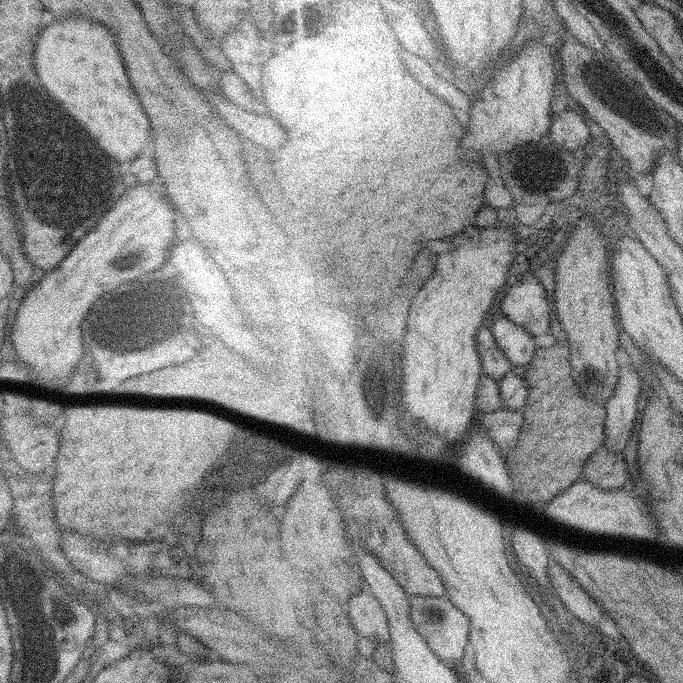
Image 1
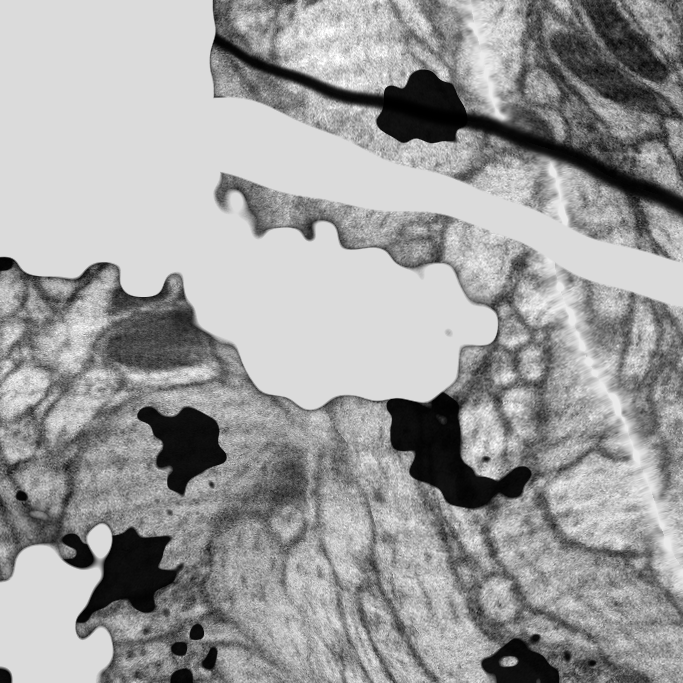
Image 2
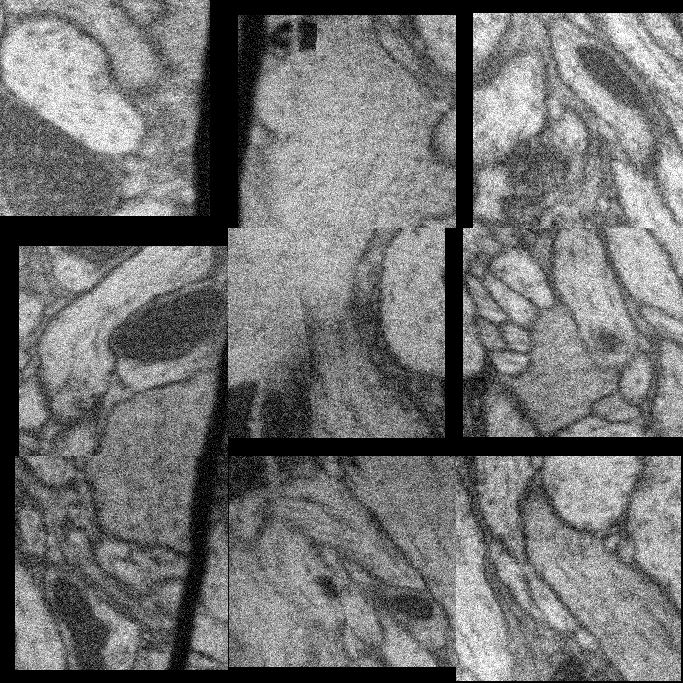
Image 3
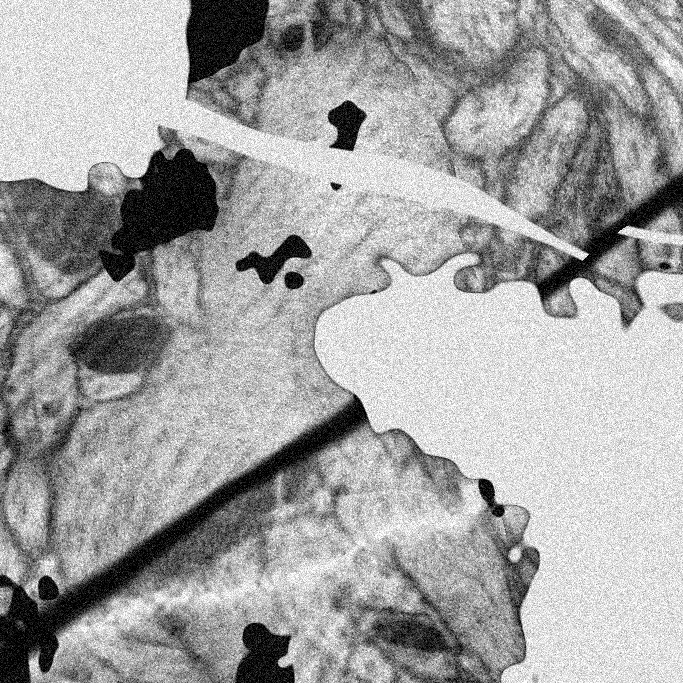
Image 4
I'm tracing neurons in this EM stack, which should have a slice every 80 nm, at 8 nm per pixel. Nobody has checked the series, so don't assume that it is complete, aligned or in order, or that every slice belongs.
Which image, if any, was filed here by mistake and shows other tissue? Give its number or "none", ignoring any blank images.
none

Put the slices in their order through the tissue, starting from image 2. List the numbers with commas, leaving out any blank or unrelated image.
2, 1, 3, 4

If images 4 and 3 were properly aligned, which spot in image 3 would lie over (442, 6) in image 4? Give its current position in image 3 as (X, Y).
(422, 26)

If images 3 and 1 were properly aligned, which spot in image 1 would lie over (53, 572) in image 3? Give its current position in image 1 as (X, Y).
(10, 559)

